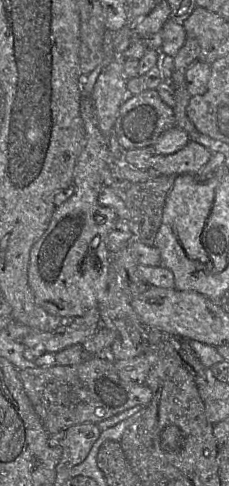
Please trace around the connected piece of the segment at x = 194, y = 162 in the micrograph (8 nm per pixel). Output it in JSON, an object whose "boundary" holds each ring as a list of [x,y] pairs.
{"boundary":[[[190,140],[176,153],[165,155],[152,171],[161,175],[180,175],[199,172],[210,160],[212,153],[200,143]]]}

